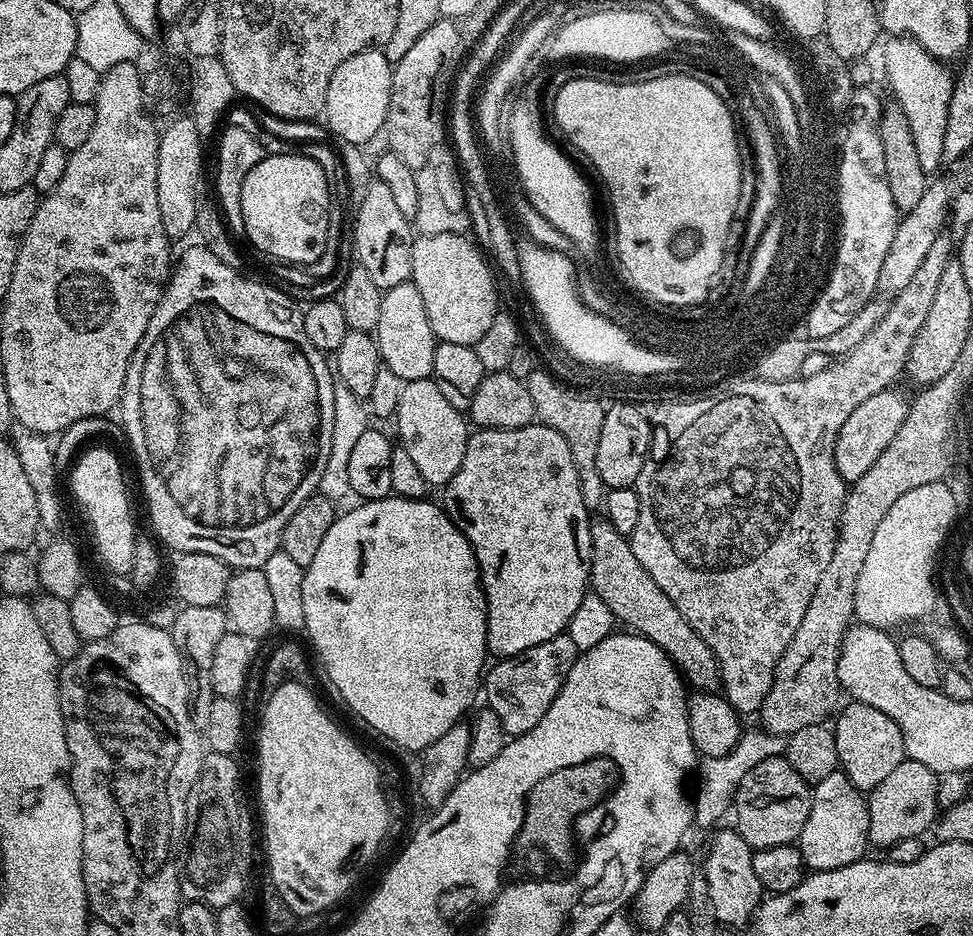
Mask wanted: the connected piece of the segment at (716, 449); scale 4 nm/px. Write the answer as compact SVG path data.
M941 234L938 238L934 238L934 246L930 246L922 266L918 266L914 278L910 278L910 283L900 292L895 293L891 299L890 310L887 311L882 322L870 331L870 334L858 344L854 351L829 363L832 364L829 368L820 368L817 372L812 373L809 371L797 379L786 382L766 382L759 378L740 380L737 384L730 385L725 392L718 393L717 396L700 396L697 400L681 398L655 409L652 447L648 449L648 457L642 466L642 474L638 474L634 485L638 494L638 502L642 502L642 518L638 518L638 526L634 526L630 537L634 558L638 558L638 562L642 562L646 574L650 574L650 578L654 578L654 582L658 582L662 594L666 594L666 598L670 598L670 602L674 602L674 606L678 606L682 618L686 618L686 622L690 622L690 626L702 637L706 646L710 646L710 650L714 650L720 663L722 695L741 714L759 713L760 708L764 705L766 694L770 694L772 689L778 662L782 658L786 646L790 646L790 638L794 638L794 634L806 614L806 606L810 606L810 598L814 598L814 590L818 590L818 582L822 579L822 574L826 571L826 566L834 554L840 511L846 495L846 482L838 474L834 462L834 446L838 434L842 430L842 426L846 426L846 418L850 418L850 414L854 414L856 407L862 406L862 402L866 402L866 398L871 398L872 395L885 392L887 388L893 387L897 383L895 380L907 369L910 346L914 346L914 338L918 338L918 330L922 330L922 326L930 314L930 305L934 303L934 294L938 291L942 273L948 264L953 263L953 260L953 237L951 240L948 234Z

